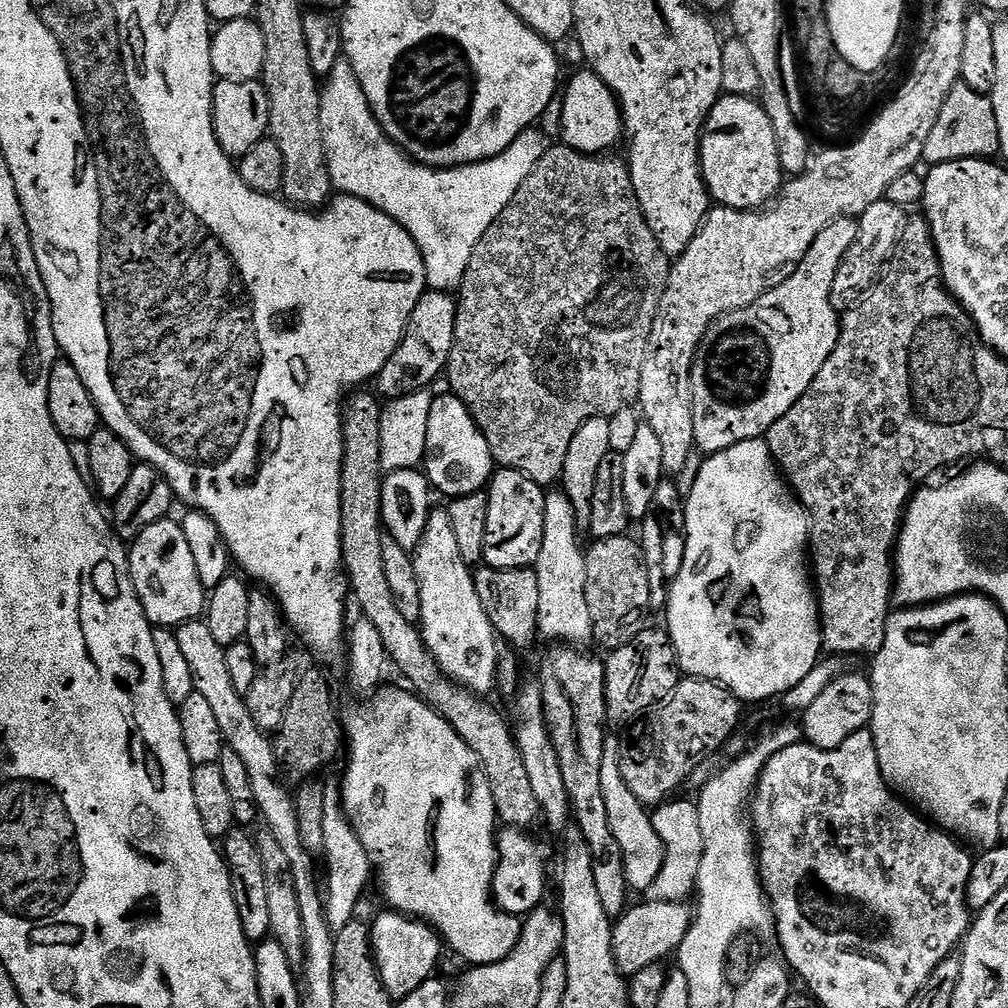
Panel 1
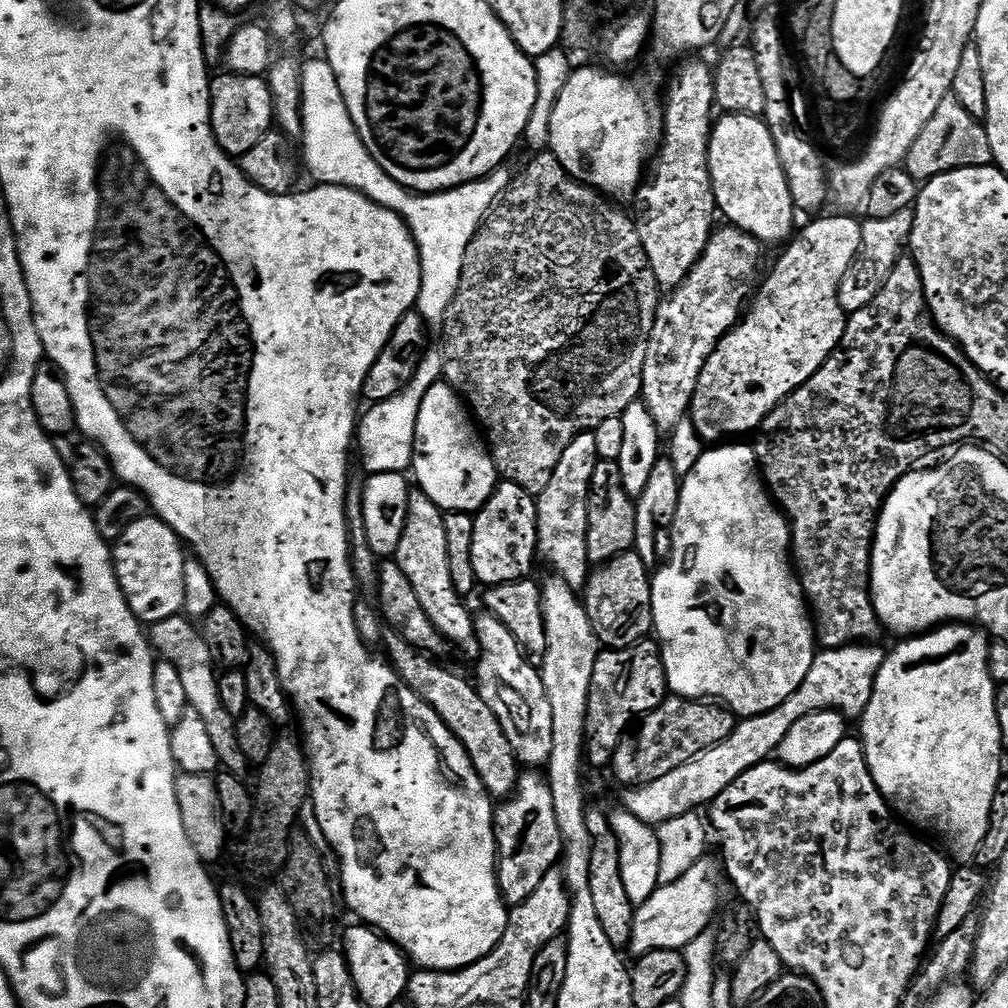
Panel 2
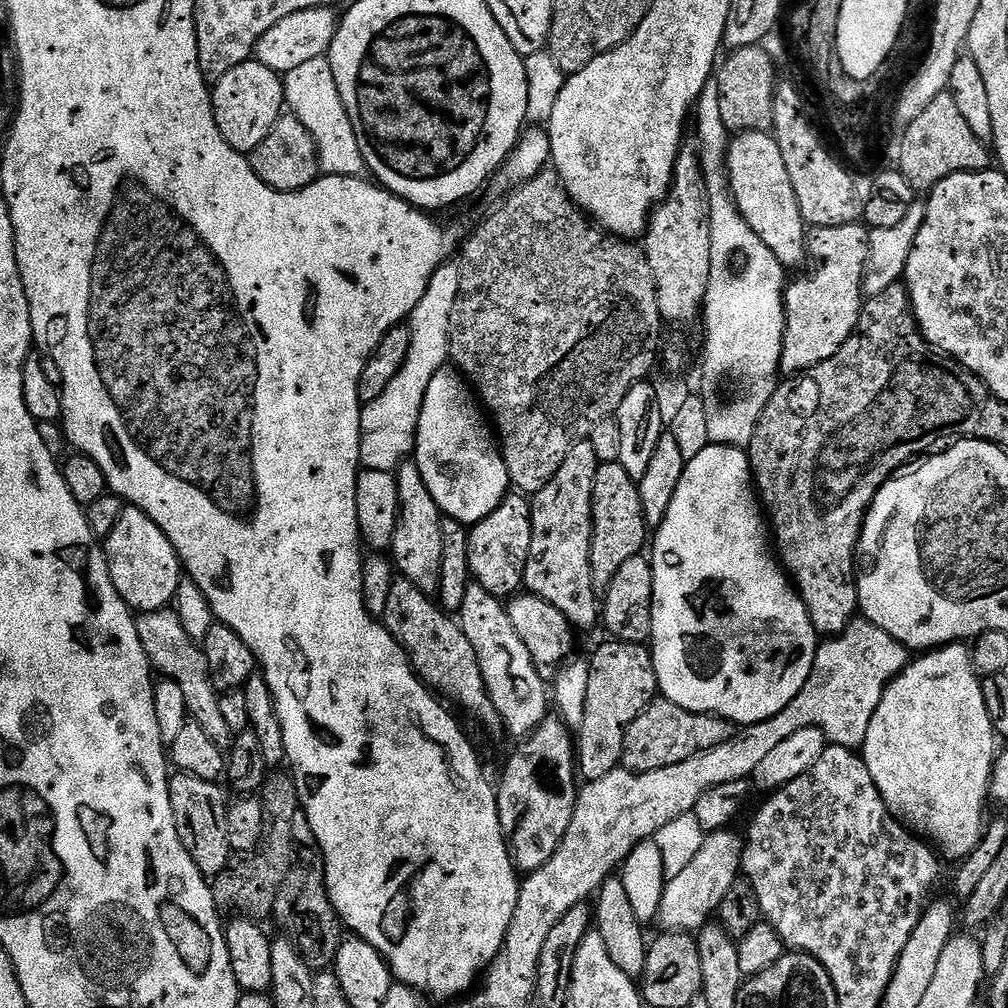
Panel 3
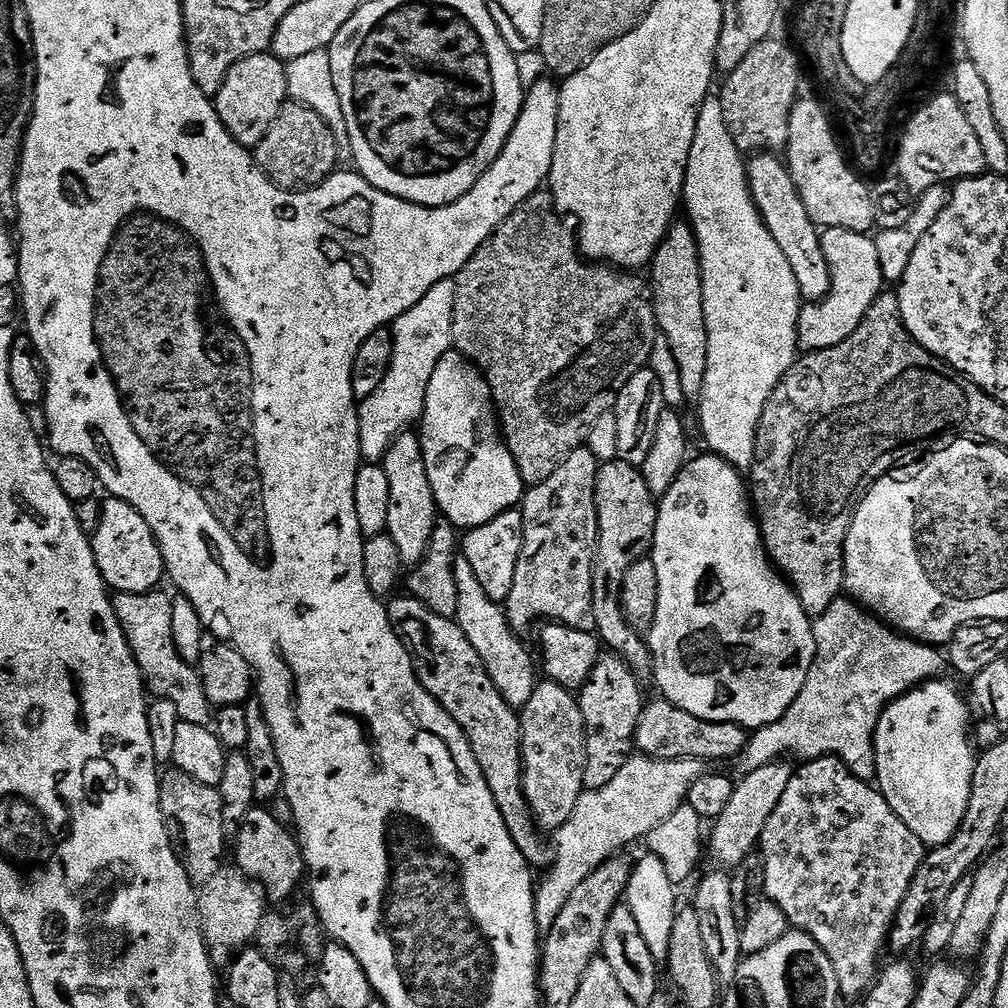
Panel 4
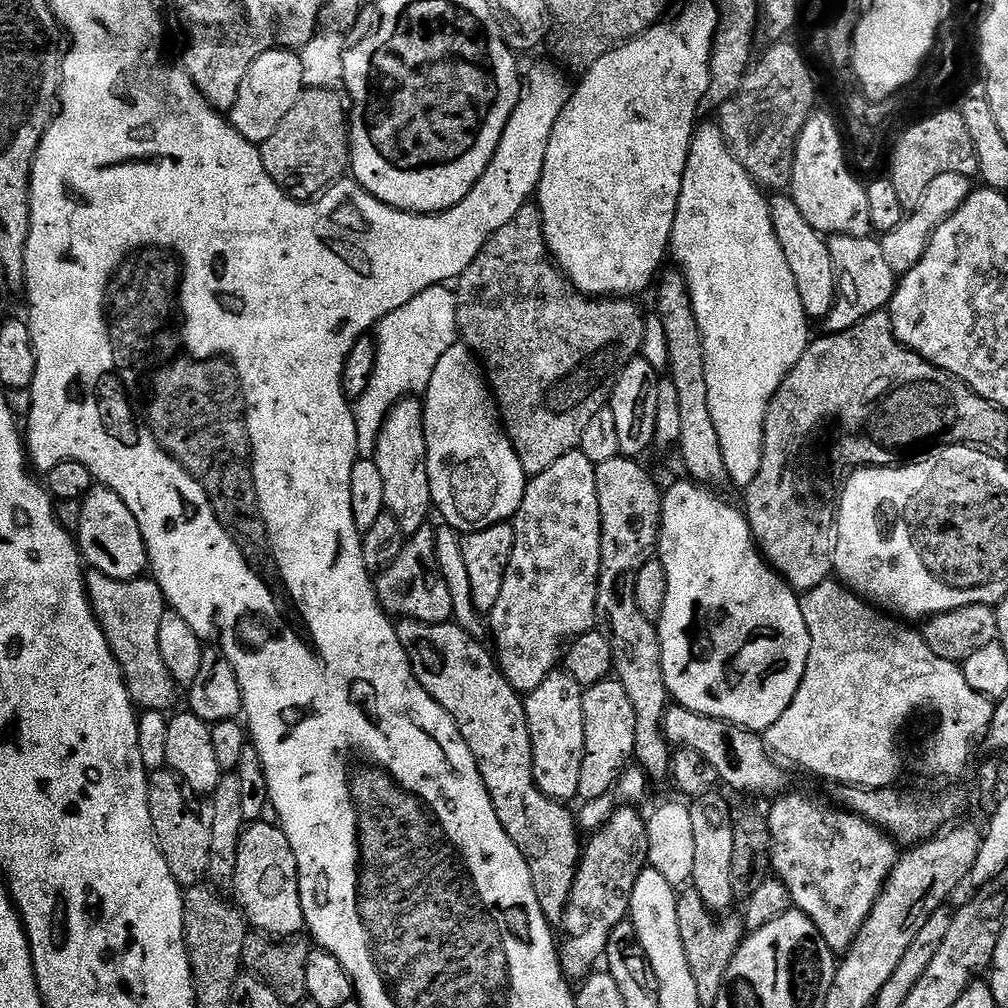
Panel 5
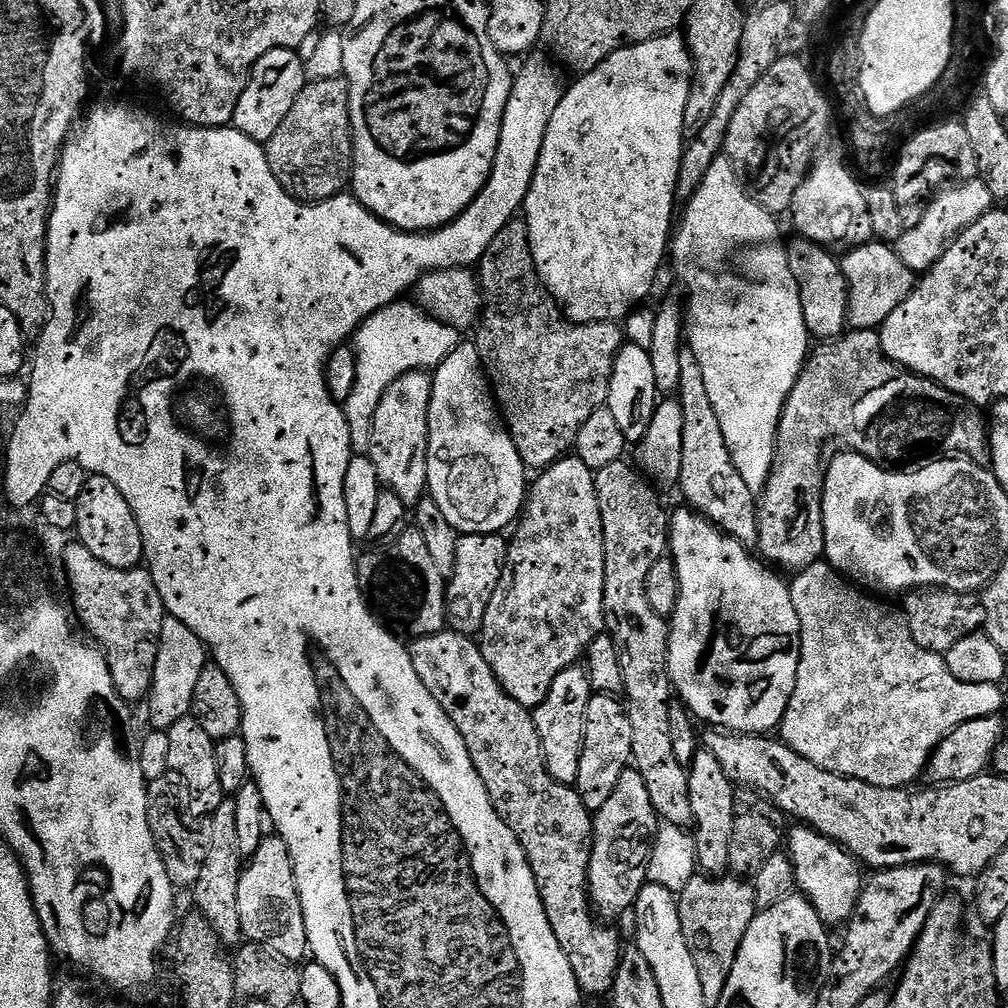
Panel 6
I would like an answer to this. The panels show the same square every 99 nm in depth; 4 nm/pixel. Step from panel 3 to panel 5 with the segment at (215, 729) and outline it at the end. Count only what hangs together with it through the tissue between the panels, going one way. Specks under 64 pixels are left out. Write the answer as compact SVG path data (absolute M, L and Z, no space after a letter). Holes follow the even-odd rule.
M89 571L86 576L88 597L94 614L110 642L110 650L128 683L128 693L140 710L175 709L176 679L170 674L162 658L158 630L166 610L162 590L151 578L115 580L101 572Z

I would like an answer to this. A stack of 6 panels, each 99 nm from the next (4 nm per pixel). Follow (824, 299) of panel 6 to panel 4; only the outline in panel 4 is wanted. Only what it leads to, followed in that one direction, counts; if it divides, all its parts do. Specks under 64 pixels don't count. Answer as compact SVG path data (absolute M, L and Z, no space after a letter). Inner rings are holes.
M756 154L747 161L746 167L750 194L765 226L770 234L774 234L774 242L782 246L782 254L786 254L786 262L790 262L794 278L798 278L801 301L815 302L826 298L832 283L826 254L822 254L821 229L816 227L810 214L806 214L806 206L802 206L798 186L794 186L794 178L788 172L787 163L776 154Z

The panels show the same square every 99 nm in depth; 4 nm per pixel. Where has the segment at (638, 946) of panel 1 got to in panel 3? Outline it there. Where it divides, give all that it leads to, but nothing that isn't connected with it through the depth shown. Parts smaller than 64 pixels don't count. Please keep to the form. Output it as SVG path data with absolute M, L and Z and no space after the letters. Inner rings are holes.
M732 830L707 833L694 862L690 862L682 874L671 877L664 885L658 917L660 928L692 934L709 923L717 915L722 898L726 898L726 890L730 890L741 875L743 851L743 839L739 835L736 837Z

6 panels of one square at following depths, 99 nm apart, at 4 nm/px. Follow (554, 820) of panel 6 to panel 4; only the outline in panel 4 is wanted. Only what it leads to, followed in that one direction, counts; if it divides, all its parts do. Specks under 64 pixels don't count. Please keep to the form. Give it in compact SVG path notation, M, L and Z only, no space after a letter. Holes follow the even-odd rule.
M408 594L404 596L393 597L386 607L394 632L412 655L412 665L420 685L464 731L464 737L490 786L490 794L494 794L494 802L506 822L506 830L510 830L510 838L514 838L514 846L518 846L529 865L547 865L550 860L549 845L548 848L544 845L545 837L538 831L524 797L524 759L520 749L517 709L511 708L506 698L502 698L482 658L478 658L478 650L470 646L470 638L462 633L455 619L434 614L421 600Z

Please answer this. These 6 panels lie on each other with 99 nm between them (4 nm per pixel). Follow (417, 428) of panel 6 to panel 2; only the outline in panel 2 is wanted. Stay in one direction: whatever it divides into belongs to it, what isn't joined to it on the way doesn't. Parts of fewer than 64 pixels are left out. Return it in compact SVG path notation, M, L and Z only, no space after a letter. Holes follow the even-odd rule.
M419 490L409 491L408 513L406 522L400 530L394 549L394 561L410 580L414 593L418 596L423 610L430 622L451 644L472 644L474 640L474 619L468 613L465 601L454 590L454 582L450 578L450 558L446 550L445 513L428 495Z

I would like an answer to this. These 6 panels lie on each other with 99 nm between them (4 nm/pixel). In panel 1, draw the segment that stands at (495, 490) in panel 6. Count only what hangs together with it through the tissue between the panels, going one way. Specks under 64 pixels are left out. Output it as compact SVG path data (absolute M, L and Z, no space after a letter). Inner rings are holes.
M452 402L448 408L448 420L428 432L424 449L422 472L427 483L447 498L473 496L487 485L494 461L489 453L484 435L477 428L467 408L459 402Z

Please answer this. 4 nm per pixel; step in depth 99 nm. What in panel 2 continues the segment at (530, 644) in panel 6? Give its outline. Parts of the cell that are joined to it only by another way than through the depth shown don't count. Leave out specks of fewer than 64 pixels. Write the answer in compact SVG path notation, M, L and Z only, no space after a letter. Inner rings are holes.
M595 431L579 432L562 450L558 466L554 466L546 490L538 494L536 501L536 542L541 561L552 567L551 571L563 578L570 587L580 590L588 582L590 561L586 546L588 529L588 495L594 478L596 464L600 460Z

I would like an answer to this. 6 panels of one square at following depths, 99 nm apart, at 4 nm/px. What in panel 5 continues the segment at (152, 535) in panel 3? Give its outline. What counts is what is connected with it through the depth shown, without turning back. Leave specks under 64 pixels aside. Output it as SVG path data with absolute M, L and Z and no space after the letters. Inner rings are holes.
M93 486L82 501L82 522L78 533L78 547L85 565L91 571L101 572L115 580L141 579L150 568L148 547L142 538L142 530L134 518L134 514L130 514L130 506L126 506L126 502L122 502L122 498L118 498L118 494L114 494L114 490L103 486Z

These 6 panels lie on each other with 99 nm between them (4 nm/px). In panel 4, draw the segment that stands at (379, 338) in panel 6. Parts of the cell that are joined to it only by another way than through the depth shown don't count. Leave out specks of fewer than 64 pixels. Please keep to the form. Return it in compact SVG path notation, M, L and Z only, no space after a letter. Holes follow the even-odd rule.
M455 279L443 280L434 285L422 298L422 302L418 302L410 310L406 310L406 314L402 314L398 319L391 324L392 337L394 338L394 358L390 362L390 370L386 374L386 378L382 382L382 386L378 386L378 390L374 390L374 394L370 394L370 398L359 401L358 411L360 417L358 418L358 434L360 435L360 455L369 464L380 464L384 456L390 450L392 443L398 439L404 432L409 431L419 421L424 414L424 407L426 406L426 390L430 386L430 378L434 378L434 370L438 370L438 362L442 362L442 354L453 351L454 345L452 343L452 335L454 334L454 294L456 293Z

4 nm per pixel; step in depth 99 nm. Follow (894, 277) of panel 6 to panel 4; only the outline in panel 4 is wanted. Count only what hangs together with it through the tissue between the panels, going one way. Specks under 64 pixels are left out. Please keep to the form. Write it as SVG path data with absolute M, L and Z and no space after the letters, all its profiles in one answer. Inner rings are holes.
M826 228L820 233L822 254L830 266L830 290L826 298L808 302L801 307L798 318L798 345L805 353L821 352L846 342L866 318L870 306L885 291L886 281L882 264L878 262L878 246L871 235L854 230Z

